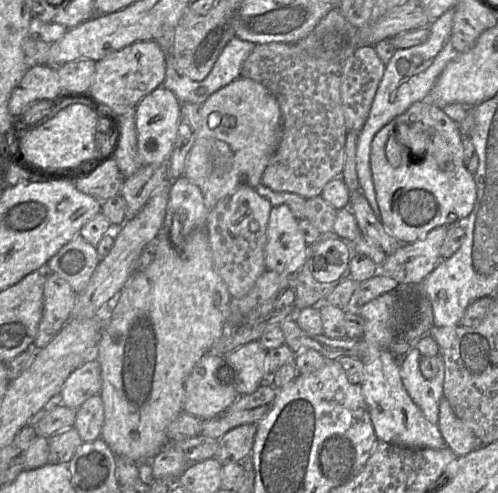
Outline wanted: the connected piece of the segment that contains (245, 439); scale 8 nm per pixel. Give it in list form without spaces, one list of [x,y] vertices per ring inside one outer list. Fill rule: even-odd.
[[[243,424],[226,432],[218,439],[218,450],[214,458],[222,465],[249,459],[256,430],[255,424]]]

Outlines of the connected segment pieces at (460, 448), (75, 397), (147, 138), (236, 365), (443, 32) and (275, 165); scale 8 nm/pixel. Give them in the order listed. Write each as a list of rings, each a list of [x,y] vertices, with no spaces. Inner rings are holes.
[[[442,397],[439,403],[437,426],[441,436],[457,457],[468,454],[482,446],[474,433],[454,414],[448,400]]]
[[[98,359],[85,363],[65,381],[61,393],[54,404],[61,403],[69,408],[77,409],[90,397],[100,394],[103,385],[101,365]]]
[[[162,85],[139,101],[135,111],[135,125],[141,165],[166,164],[174,148],[181,105],[176,95]]]
[[[255,340],[225,355],[226,361],[234,370],[234,387],[239,395],[251,394],[267,381],[267,352]]]
[[[450,8],[429,25],[429,37],[421,45],[396,49],[385,65],[367,120],[358,133],[356,146],[356,172],[362,193],[366,197],[374,215],[381,221],[377,204],[372,171],[370,167],[371,143],[376,133],[391,120],[404,113],[413,103],[425,100],[446,65],[455,57],[456,51],[451,43],[451,31],[455,9]]]
[[[280,42],[256,44],[244,61],[241,77],[250,78],[264,85],[277,98],[282,114],[282,137],[261,179],[261,183],[271,190],[295,193],[307,200],[321,195],[324,186],[330,180],[341,176],[348,132],[340,93],[342,63],[314,58],[304,53],[296,43]]]

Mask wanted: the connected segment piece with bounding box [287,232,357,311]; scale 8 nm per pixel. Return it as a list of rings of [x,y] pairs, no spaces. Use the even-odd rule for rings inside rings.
[[[335,232],[320,233],[319,237],[307,248],[307,260],[304,265],[290,277],[290,287],[295,293],[294,308],[320,305],[328,294],[342,281],[350,279],[350,260],[357,254],[354,243],[340,237]]]

